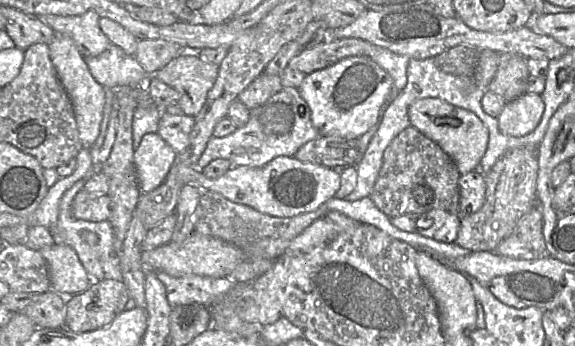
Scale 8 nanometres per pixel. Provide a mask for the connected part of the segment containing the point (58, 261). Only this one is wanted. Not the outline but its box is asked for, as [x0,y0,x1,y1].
[39,244,93,296]

